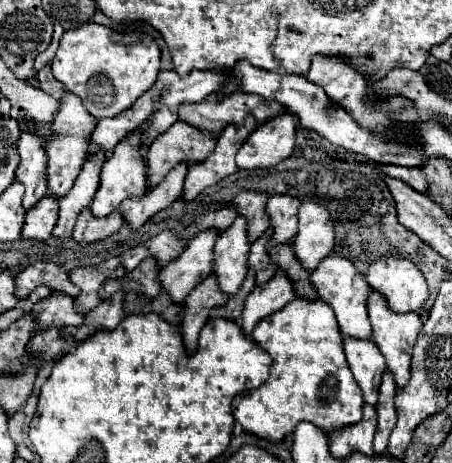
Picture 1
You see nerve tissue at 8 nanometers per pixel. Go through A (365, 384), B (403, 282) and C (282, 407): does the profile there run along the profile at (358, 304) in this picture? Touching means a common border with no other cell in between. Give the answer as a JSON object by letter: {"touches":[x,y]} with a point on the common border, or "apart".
{"A":{"touches":[356,339]},"B":{"touches":[367,282]},"C":{"touches":[334,316]}}

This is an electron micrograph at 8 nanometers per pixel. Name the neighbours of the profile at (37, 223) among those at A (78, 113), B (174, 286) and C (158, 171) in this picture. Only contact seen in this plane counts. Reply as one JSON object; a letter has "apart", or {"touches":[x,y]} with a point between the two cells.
{"A":{"touches":[53,197]},"B":"apart","C":"apart"}

